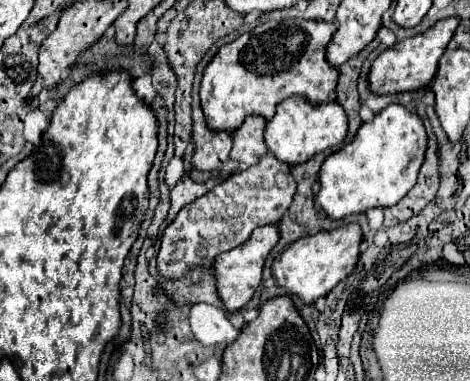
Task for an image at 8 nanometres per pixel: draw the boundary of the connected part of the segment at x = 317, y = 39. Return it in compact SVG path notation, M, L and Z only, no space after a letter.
M286 18L280 22L264 22L254 30L238 36L234 42L222 46L212 62L204 68L200 84L200 106L206 116L206 124L216 132L234 132L246 116L262 116L270 120L276 112L276 106L290 96L304 96L312 106L332 98L338 82L338 70L326 62L326 46L336 32L334 22L316 22L302 18Z

